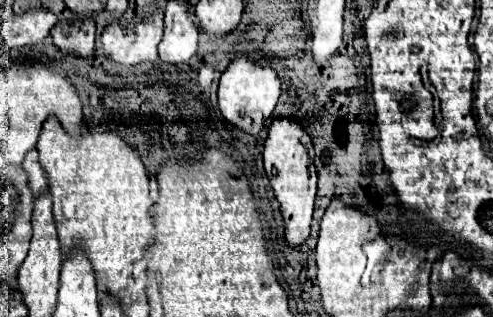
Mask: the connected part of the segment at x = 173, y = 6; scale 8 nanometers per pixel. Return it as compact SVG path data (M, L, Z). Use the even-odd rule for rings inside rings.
M169 1L165 7L165 35L159 43L159 57L163 65L183 65L197 51L197 35L189 7L179 1Z

